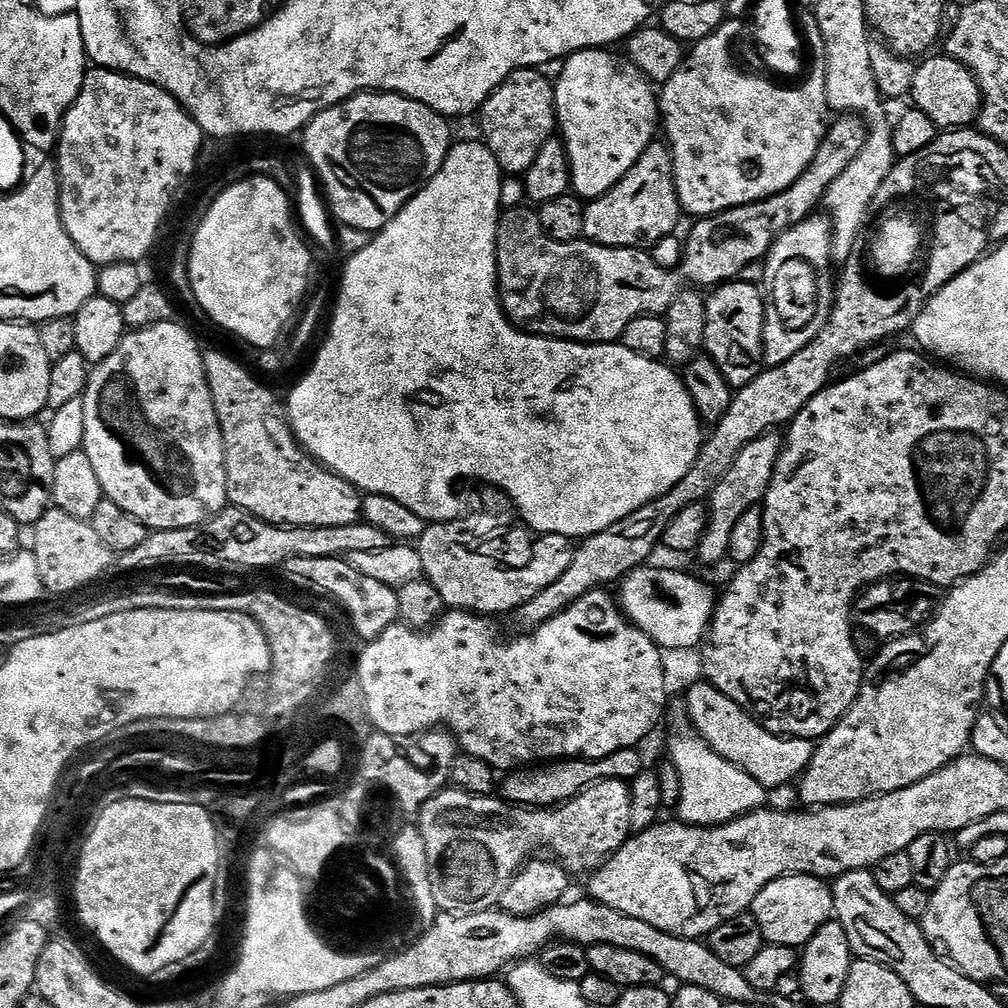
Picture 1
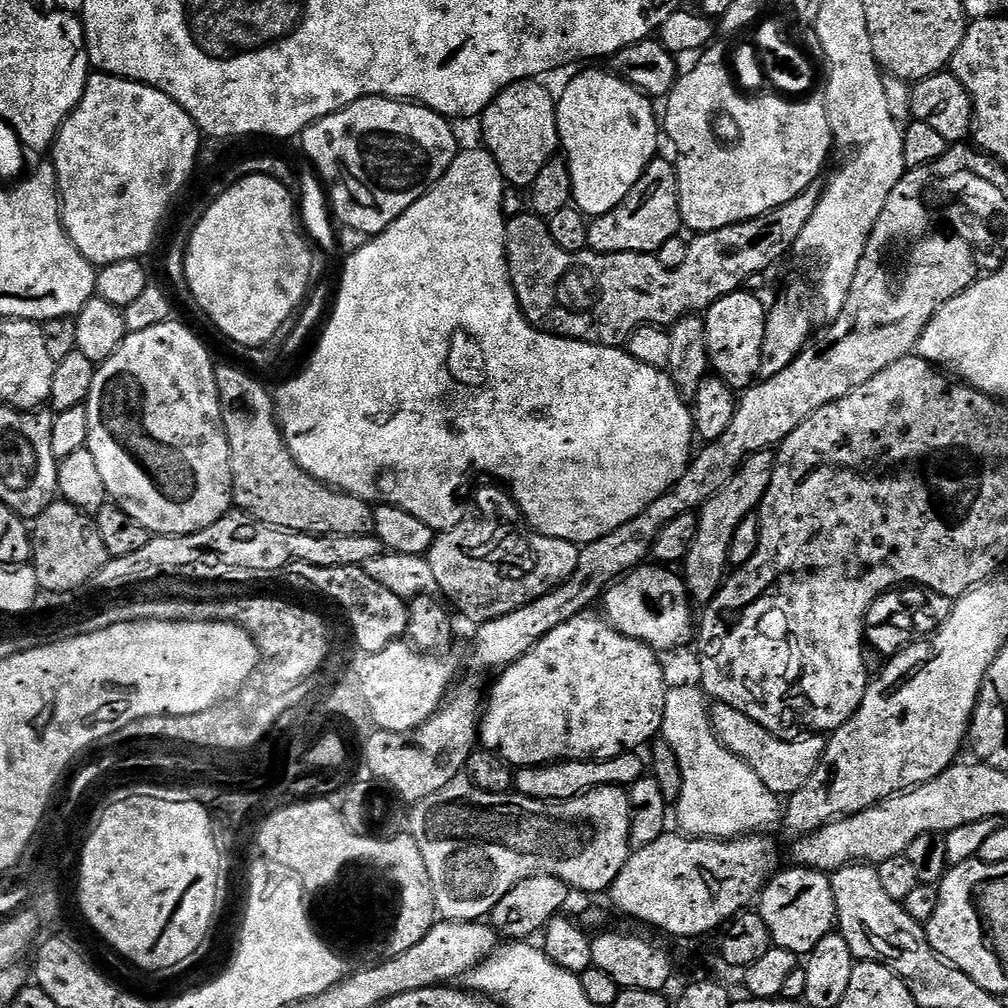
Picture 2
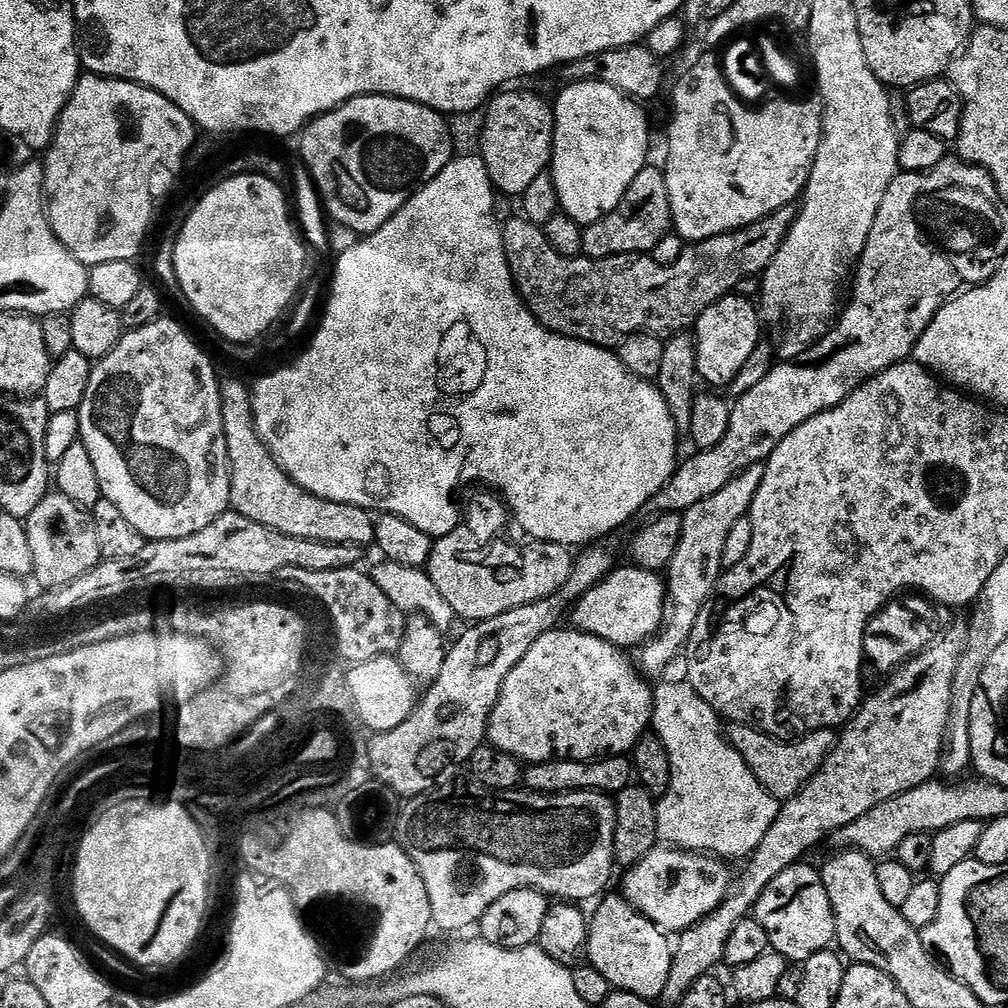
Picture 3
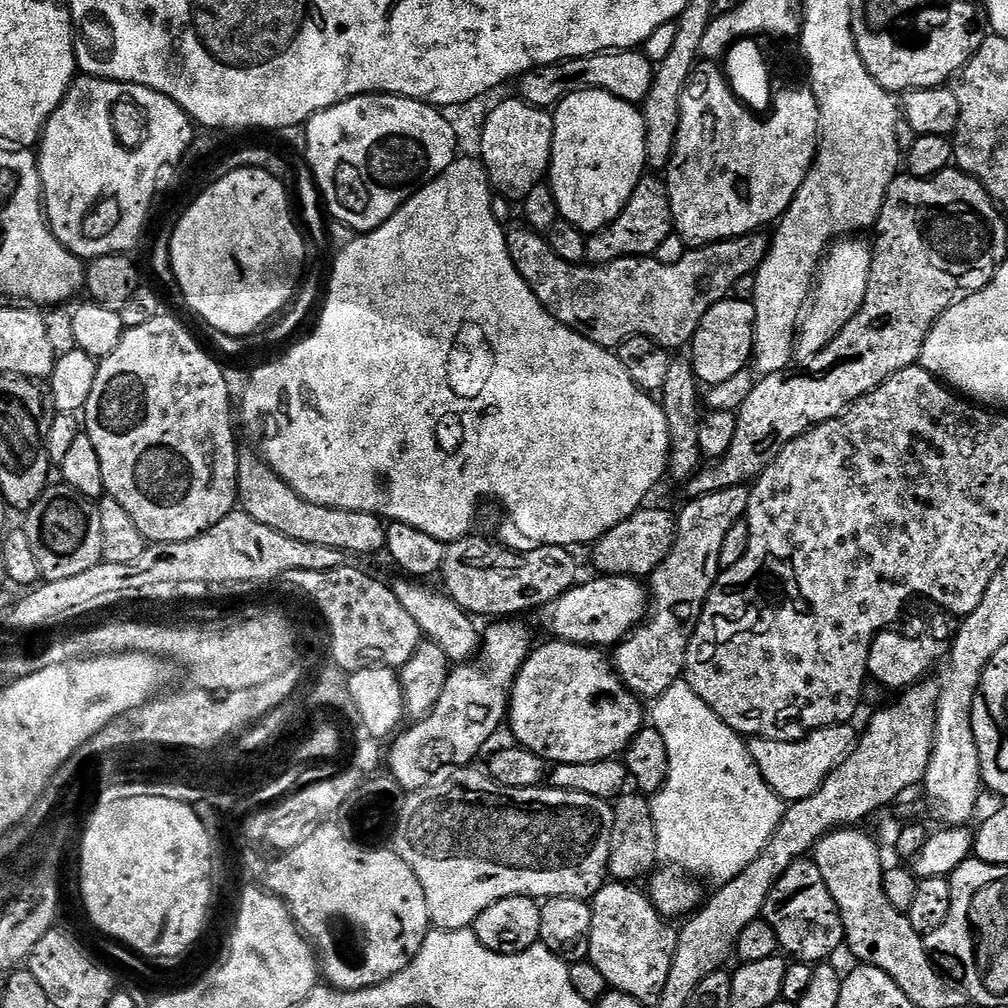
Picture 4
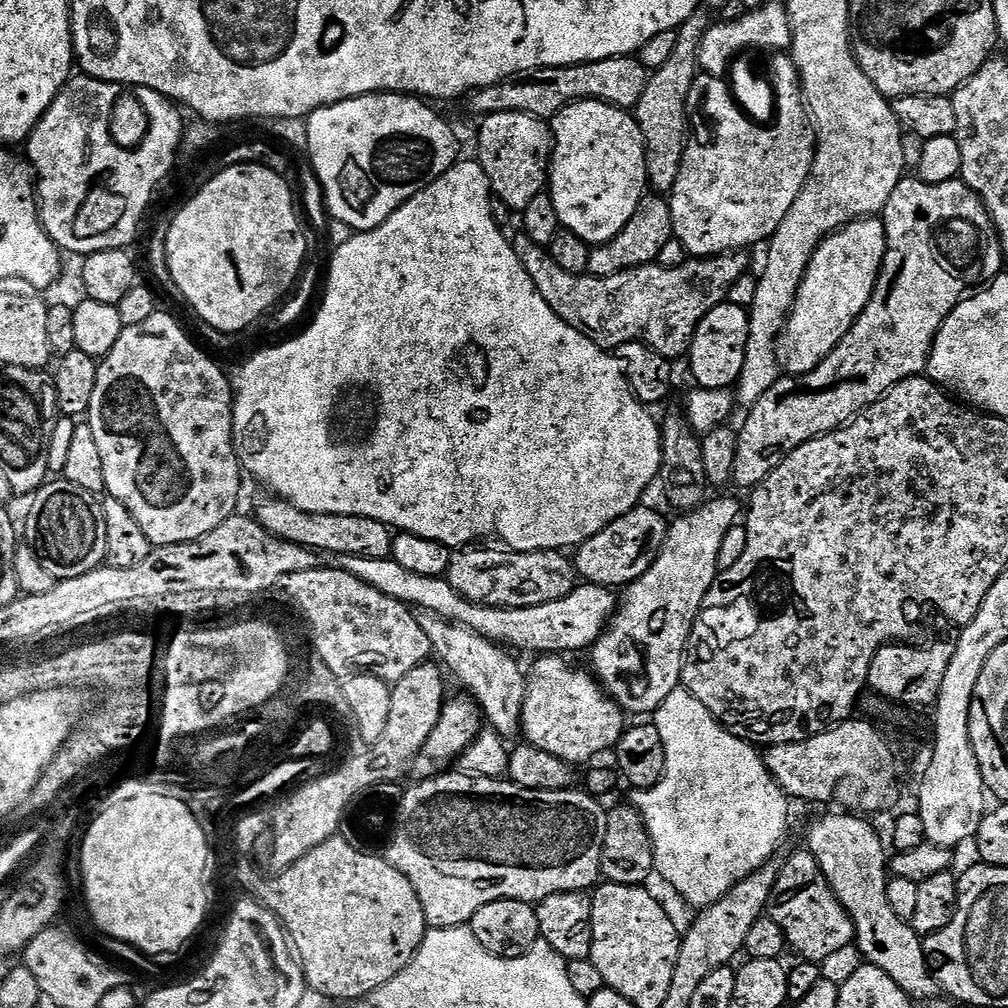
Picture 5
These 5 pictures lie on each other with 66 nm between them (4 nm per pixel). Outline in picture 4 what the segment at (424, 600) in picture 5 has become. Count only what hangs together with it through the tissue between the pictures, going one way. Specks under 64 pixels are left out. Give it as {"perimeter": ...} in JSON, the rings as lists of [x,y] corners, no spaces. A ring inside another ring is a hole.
{"perimeter":[[[600,574],[595,578],[597,580],[588,580],[585,584],[577,583],[566,594],[544,605],[542,615],[549,637],[571,644],[615,646],[645,623],[650,608],[650,592],[645,585],[644,588],[640,585],[643,583],[637,577]]]}

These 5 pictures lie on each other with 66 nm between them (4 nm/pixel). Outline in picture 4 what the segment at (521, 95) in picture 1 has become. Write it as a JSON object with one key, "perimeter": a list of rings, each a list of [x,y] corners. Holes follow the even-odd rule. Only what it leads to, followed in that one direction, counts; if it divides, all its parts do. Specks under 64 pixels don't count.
{"perimeter":[[[513,98],[502,101],[485,118],[484,129],[480,132],[478,156],[497,193],[509,198],[522,198],[549,175],[553,142],[552,112]]]}

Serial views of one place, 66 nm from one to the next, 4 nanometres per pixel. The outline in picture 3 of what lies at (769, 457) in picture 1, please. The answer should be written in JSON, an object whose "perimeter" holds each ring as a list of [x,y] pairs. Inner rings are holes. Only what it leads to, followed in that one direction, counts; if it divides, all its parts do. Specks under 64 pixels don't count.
{"perimeter":[[[764,464],[750,466],[722,490],[718,490],[718,494],[710,494],[710,498],[698,502],[698,506],[690,506],[690,510],[682,514],[682,538],[678,542],[672,563],[666,569],[670,615],[665,619],[664,627],[638,652],[639,667],[649,677],[662,675],[679,658],[680,651],[689,647],[698,614],[702,614],[702,610],[708,605],[708,599],[716,591],[716,584],[725,571],[722,550],[726,550],[726,538],[733,526],[751,513],[754,494],[758,494],[758,486],[762,486],[763,477]]]}

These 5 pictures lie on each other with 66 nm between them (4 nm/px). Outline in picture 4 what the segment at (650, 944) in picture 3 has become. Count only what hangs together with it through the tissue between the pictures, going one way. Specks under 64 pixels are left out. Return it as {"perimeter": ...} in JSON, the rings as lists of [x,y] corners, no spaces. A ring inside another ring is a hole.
{"perimeter":[[[608,882],[602,890],[598,890],[598,894],[592,897],[590,903],[592,905],[592,921],[590,922],[590,946],[588,947],[588,959],[592,961],[594,966],[598,966],[598,971],[602,973],[602,978],[606,978],[609,989],[621,992],[622,994],[630,994],[630,998],[634,998],[638,1002],[642,1002],[645,1006],[654,1006],[658,1002],[658,998],[662,998],[662,986],[666,986],[666,978],[670,978],[670,966],[672,959],[676,953],[676,937],[677,933],[672,932],[672,928],[667,919],[660,915],[658,909],[653,906],[651,899],[643,891],[640,892],[639,887],[633,886],[628,882]]]}

